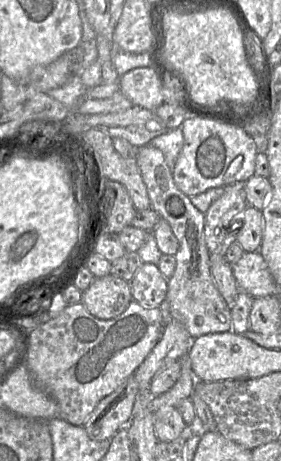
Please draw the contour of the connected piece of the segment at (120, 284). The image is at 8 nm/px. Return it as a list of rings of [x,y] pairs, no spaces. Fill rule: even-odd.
[[[111,274],[95,278],[89,288],[82,292],[81,300],[93,316],[102,320],[119,316],[131,301],[130,283]]]

